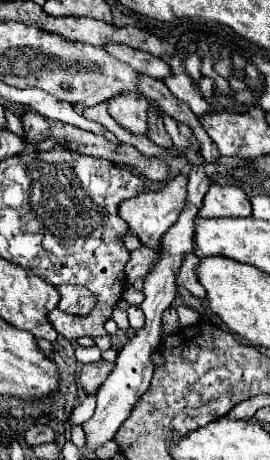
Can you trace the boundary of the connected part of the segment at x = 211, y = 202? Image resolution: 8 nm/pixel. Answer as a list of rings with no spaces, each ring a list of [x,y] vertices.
[[[211,184],[209,192],[205,194],[199,216],[201,218],[251,216],[251,202],[249,202],[247,194],[237,186]]]

